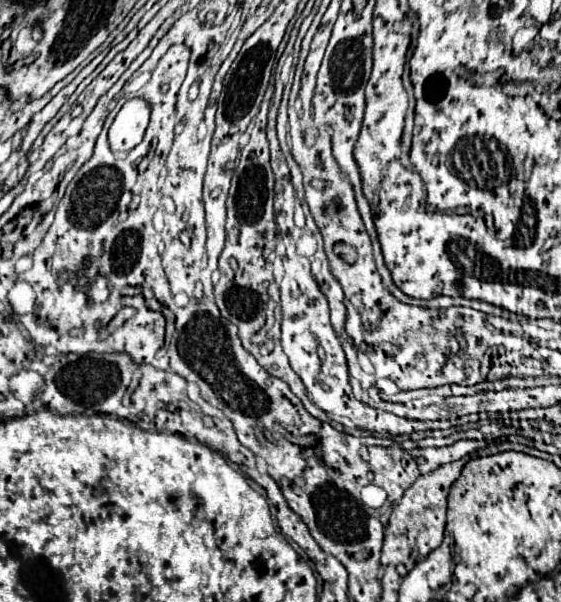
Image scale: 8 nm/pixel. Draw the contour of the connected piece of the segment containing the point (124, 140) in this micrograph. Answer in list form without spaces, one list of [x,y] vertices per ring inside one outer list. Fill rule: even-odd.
[[[143,99],[127,101],[109,127],[109,145],[113,153],[129,151],[141,143],[149,123],[149,105]]]

